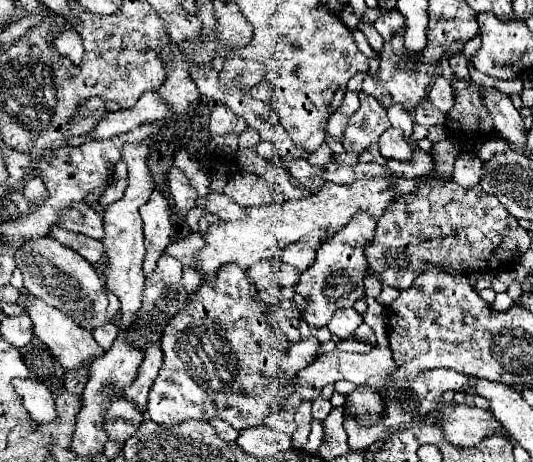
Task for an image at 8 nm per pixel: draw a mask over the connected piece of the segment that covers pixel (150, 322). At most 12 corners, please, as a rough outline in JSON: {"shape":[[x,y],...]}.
{"shape":[[162,254],[124,330],[140,352],[186,306],[182,264]]}

